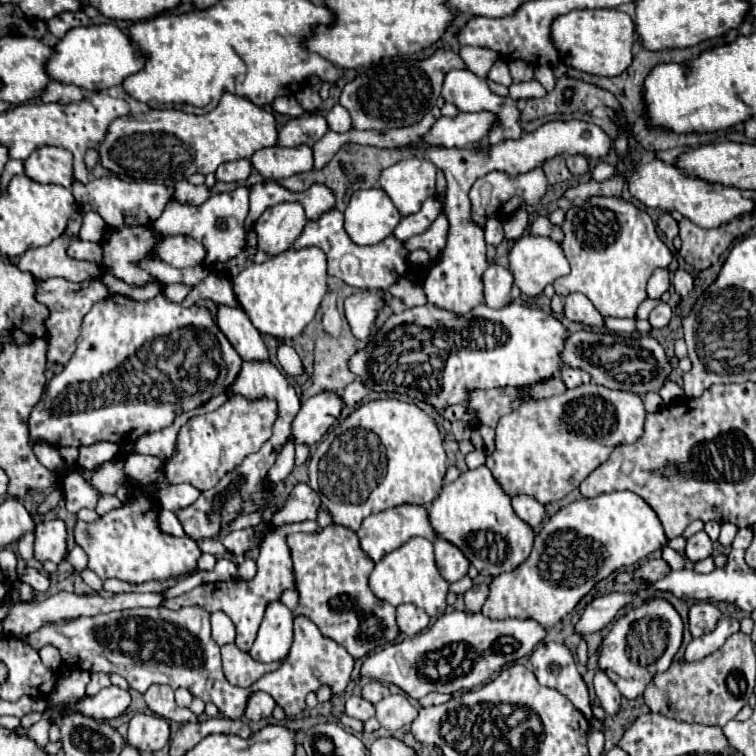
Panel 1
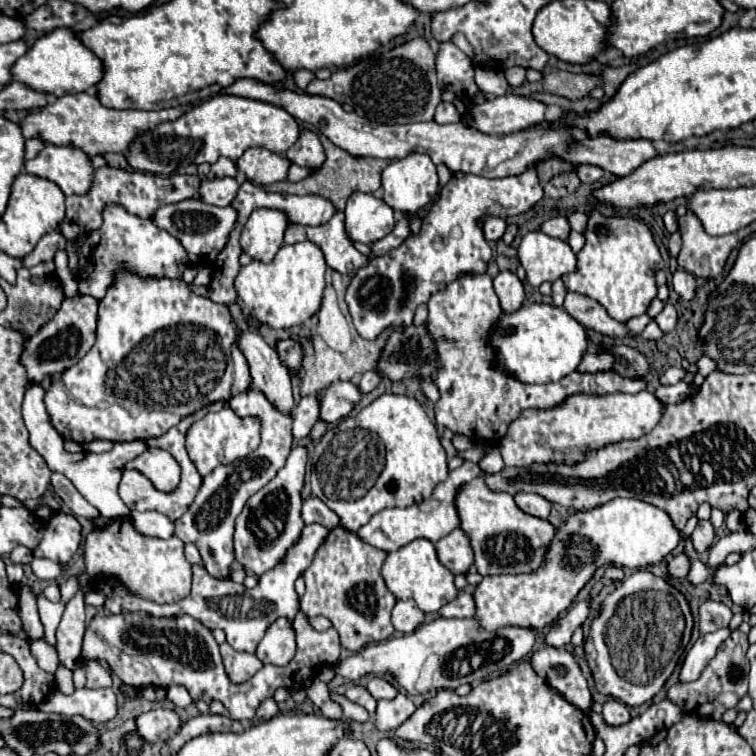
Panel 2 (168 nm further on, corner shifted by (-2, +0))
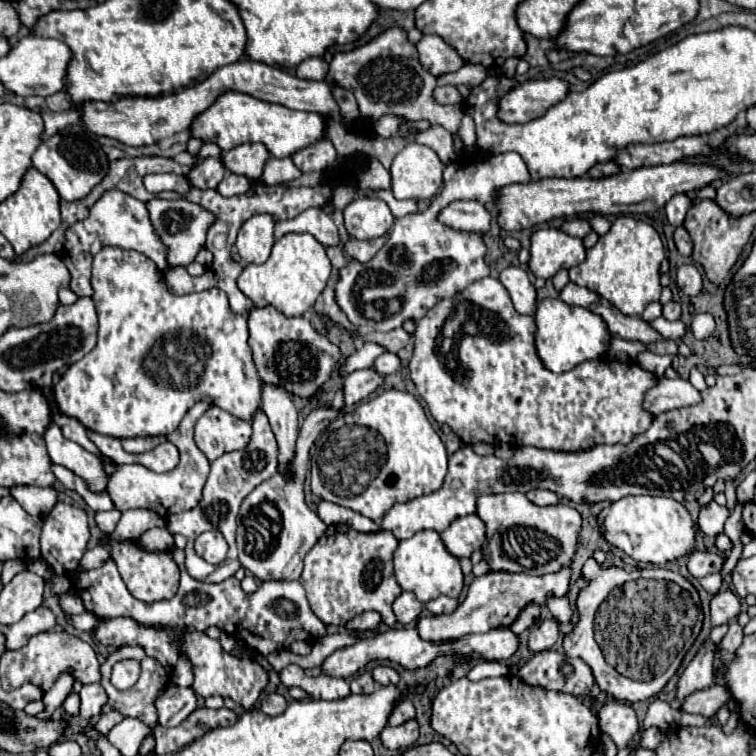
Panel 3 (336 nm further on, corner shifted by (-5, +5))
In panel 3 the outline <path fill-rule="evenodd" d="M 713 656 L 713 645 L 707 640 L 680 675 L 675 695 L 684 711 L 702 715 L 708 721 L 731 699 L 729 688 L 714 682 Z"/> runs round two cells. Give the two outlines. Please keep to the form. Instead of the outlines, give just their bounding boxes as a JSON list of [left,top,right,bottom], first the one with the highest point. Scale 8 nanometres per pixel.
[[675,640,715,704],[681,684,731,721]]

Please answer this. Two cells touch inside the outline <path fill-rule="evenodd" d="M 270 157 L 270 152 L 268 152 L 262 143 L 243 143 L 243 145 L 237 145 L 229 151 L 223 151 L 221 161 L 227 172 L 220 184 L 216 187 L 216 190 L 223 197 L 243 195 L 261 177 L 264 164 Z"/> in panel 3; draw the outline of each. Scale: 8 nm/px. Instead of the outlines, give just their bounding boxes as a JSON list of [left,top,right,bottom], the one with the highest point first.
[[221,143,270,183],[216,171,253,197]]

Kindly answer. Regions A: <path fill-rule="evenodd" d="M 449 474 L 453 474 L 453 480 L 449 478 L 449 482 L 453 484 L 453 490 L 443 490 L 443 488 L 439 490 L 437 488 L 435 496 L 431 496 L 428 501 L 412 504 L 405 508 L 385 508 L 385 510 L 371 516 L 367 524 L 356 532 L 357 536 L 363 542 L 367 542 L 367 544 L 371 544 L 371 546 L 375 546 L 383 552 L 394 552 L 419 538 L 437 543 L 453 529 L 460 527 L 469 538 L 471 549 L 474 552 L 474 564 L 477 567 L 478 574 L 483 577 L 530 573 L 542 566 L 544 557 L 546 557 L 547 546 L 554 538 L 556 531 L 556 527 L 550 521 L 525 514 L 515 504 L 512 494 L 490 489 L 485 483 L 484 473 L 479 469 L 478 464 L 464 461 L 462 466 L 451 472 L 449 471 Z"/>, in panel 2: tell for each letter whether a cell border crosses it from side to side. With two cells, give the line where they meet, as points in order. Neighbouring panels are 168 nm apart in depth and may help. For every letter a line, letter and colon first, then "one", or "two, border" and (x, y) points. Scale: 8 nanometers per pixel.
A: two, border (483, 475), (480, 474), (464, 482), (455, 492), (453, 504), (460, 526)

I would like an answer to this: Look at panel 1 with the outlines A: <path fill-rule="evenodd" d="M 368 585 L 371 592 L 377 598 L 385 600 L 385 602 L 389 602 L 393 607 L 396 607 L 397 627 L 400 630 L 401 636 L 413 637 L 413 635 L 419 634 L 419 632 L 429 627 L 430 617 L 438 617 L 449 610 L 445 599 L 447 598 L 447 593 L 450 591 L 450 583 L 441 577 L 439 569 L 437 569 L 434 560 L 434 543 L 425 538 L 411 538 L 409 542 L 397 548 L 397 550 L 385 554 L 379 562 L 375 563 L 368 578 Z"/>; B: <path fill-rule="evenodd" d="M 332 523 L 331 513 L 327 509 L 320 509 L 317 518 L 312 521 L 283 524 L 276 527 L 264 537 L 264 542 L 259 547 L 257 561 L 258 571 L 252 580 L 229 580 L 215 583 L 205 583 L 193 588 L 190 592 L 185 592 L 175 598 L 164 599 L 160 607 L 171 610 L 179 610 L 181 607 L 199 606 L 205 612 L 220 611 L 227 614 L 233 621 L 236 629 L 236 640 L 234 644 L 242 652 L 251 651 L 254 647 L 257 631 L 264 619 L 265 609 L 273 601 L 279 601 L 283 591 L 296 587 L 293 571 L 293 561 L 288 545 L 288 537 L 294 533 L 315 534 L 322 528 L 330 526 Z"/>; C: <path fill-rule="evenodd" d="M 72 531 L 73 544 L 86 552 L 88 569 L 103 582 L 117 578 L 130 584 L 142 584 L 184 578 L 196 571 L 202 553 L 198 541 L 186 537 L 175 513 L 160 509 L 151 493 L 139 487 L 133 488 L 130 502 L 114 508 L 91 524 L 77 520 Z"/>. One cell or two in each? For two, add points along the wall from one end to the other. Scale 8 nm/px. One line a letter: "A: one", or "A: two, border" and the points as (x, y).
A: two, border (395, 606), (400, 603), (409, 602), (420, 607), (429, 617)
B: one
C: two, border (159, 508), (156, 513), (156, 524), (158, 527), (169, 535), (185, 537)

